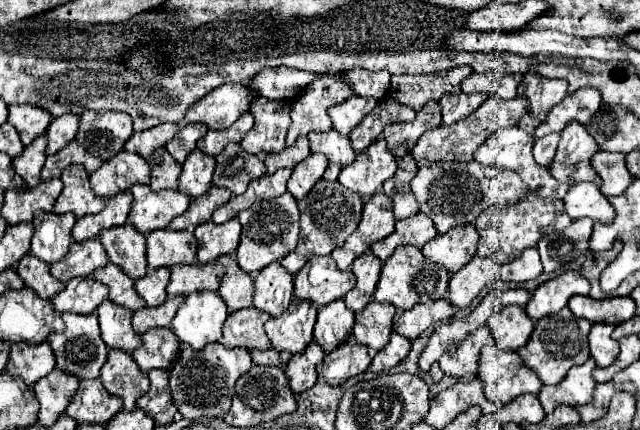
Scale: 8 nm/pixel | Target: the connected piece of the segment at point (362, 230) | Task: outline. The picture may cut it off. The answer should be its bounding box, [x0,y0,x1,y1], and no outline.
[330,192,394,270]

